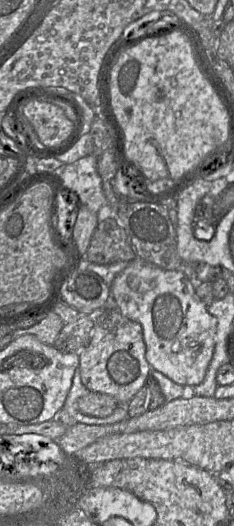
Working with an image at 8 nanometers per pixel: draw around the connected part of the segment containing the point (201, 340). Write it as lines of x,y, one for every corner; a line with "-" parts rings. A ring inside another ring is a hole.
136,258
115,277
110,292
117,309
142,326
145,358
152,368
184,387
194,387
204,380
214,354
217,319
196,296
194,284
182,271
165,270

